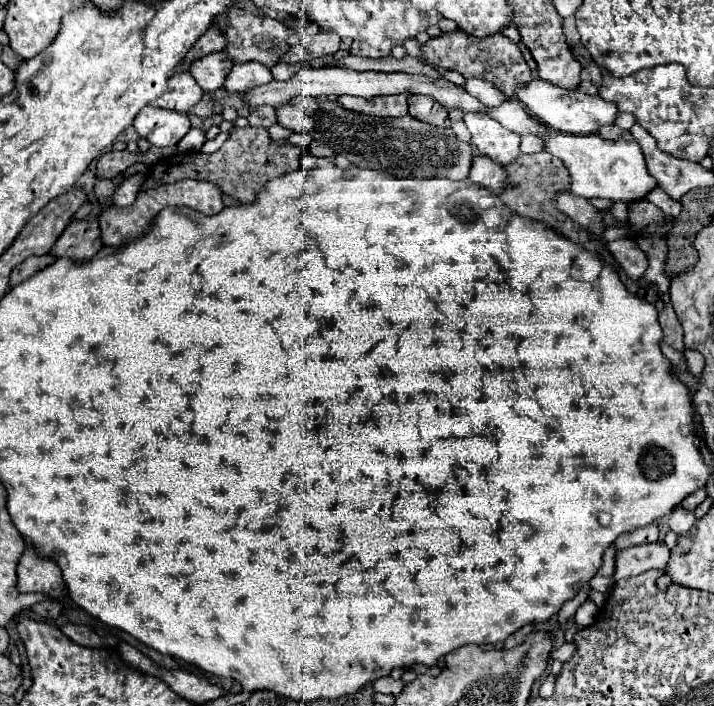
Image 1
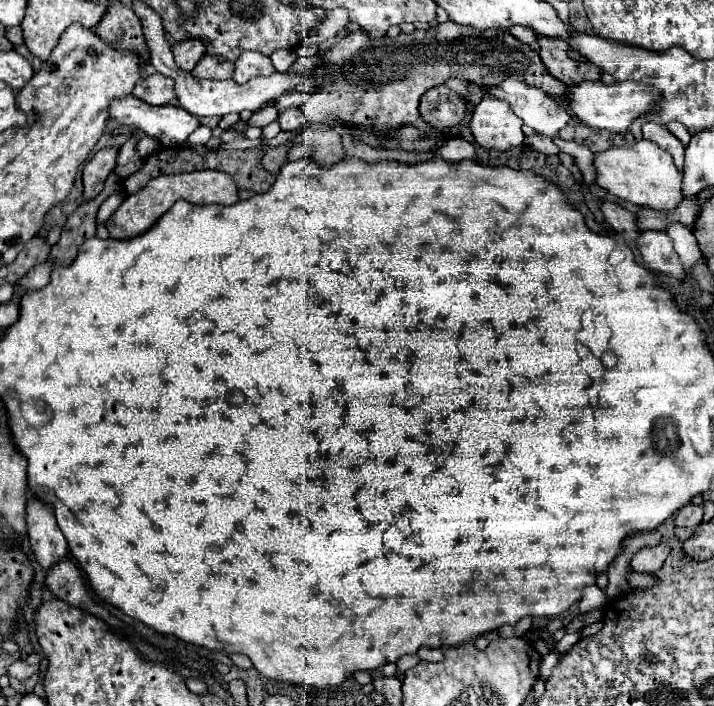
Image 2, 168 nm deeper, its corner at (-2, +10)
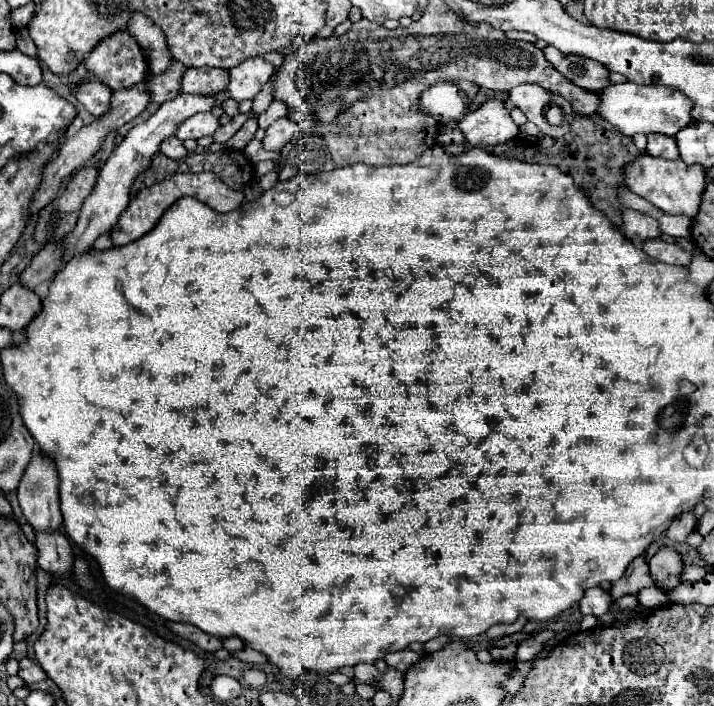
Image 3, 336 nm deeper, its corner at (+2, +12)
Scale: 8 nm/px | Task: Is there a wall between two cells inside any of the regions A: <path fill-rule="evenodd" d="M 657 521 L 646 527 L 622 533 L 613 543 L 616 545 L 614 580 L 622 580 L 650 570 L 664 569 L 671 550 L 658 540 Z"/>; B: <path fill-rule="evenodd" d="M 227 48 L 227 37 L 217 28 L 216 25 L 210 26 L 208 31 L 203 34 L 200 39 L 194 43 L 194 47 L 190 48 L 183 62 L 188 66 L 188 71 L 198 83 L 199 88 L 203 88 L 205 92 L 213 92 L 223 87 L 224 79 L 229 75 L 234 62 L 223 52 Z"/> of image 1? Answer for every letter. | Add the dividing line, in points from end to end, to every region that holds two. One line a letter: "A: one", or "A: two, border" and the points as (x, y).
A: two, border (658, 542), (635, 544), (617, 551)
B: two, border (223, 50), (220, 49), (197, 57), (187, 65)

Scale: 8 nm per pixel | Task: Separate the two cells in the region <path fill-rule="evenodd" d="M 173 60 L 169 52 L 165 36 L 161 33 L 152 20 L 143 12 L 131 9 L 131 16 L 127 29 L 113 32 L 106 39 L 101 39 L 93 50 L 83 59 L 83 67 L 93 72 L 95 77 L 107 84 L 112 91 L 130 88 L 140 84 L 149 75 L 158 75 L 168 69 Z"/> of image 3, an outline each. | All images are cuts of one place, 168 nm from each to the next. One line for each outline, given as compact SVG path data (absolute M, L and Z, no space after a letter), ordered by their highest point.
M131 9L127 29L136 38L145 54L149 75L158 75L168 69L168 65L173 60L172 53L168 50L165 36L161 33L160 28L157 28L148 16L143 12Z
M129 29L118 30L110 36L106 36L106 39L101 39L93 50L85 56L82 66L93 72L95 77L107 84L112 91L130 88L130 86L140 84L149 77L149 67L145 54Z

